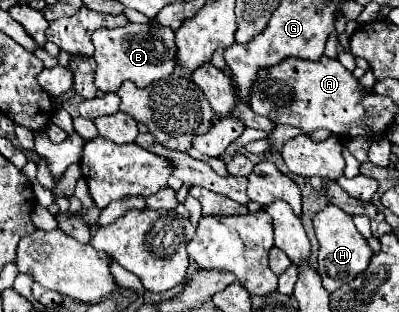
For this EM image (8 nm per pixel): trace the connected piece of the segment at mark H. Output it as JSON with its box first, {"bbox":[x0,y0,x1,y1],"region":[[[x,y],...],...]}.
{"bbox":[313,205,373,293],"region":[[[327,205],[323,211],[319,211],[315,215],[313,227],[317,233],[317,241],[319,241],[319,267],[317,267],[317,271],[323,279],[323,287],[329,293],[333,293],[341,285],[351,283],[359,273],[363,273],[369,267],[373,251],[367,245],[367,239],[355,229],[353,217],[335,205]]]}

